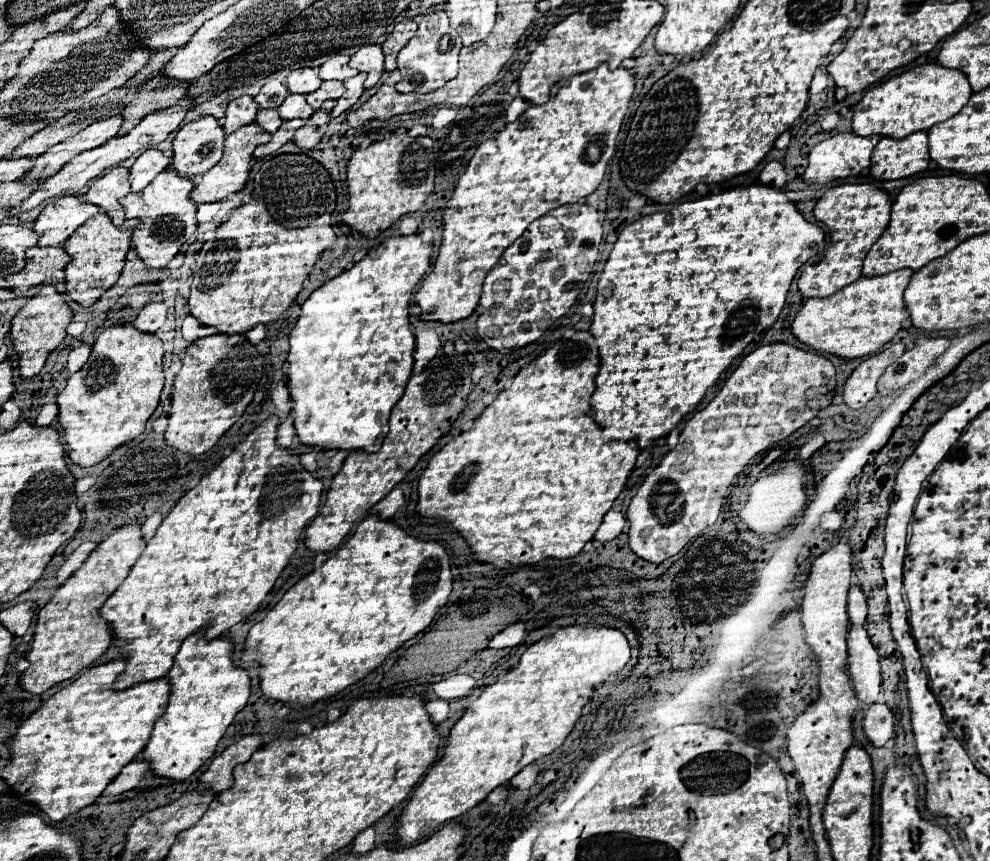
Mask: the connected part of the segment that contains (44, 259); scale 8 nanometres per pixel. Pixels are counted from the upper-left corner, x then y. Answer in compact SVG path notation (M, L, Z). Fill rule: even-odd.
M33 246L27 250L25 268L13 276L13 284L9 284L9 288L19 288L21 292L25 292L31 286L39 286L47 278L51 278L55 270L65 268L69 260L71 260L69 254L61 246L57 248Z

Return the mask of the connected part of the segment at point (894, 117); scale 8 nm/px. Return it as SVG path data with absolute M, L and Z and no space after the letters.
M937 62L921 64L921 66L915 66L907 72L891 76L885 82L879 82L873 88L869 88L865 96L861 98L861 102L857 104L857 110L853 114L853 132L859 136L879 134L879 136L891 136L891 138L905 138L917 130L929 130L933 124L943 122L949 116L955 116L967 104L971 94L973 90L967 84L967 76L963 76L963 72L955 68L941 68L941 64Z

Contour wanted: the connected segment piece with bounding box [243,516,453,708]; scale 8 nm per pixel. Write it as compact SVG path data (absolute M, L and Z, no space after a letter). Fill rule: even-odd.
M369 516L331 558L289 588L267 616L249 630L243 660L259 660L261 690L267 698L287 702L293 708L311 706L355 684L403 642L423 632L445 606L451 586L449 554L439 542L413 538L391 520Z

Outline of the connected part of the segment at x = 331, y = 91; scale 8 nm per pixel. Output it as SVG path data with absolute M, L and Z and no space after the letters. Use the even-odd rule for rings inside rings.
M323 82L315 92L311 92L311 96L307 96L307 102L309 102L309 106L313 108L313 110L317 110L325 100L329 100L329 98L333 98L333 100L337 100L337 98L341 98L343 96L343 92L345 92L345 86L343 86L343 82Z

